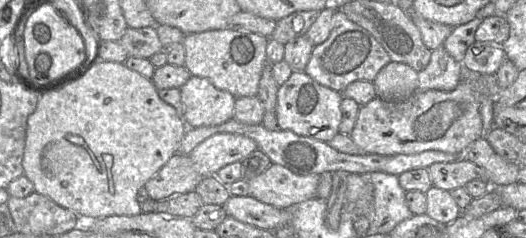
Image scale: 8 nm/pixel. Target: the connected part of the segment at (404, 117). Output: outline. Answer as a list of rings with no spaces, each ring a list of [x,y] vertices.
[[[482,74],[469,82],[469,85],[461,79],[452,91],[416,91],[400,101],[386,101],[376,97],[360,107],[349,135],[365,154],[390,156],[438,150],[463,155],[467,146],[483,136],[483,123],[475,91],[496,97],[501,92],[496,75]]]

